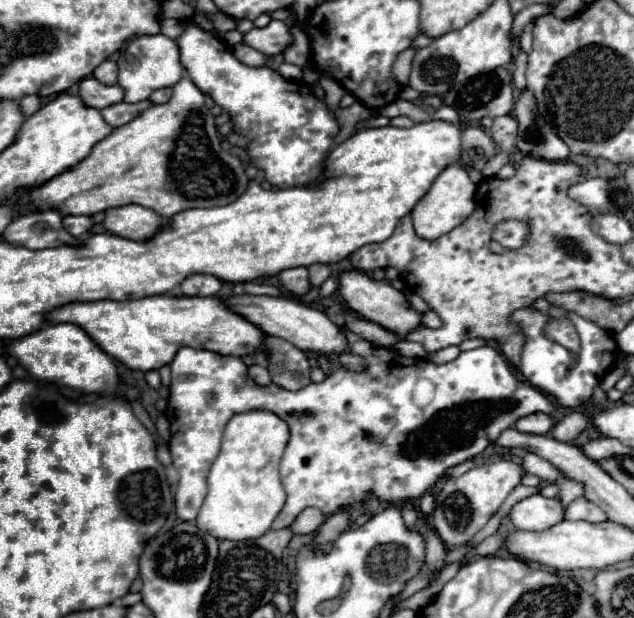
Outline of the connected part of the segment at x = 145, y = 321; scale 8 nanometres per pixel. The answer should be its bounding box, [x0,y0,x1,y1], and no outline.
[45,296,261,370]

